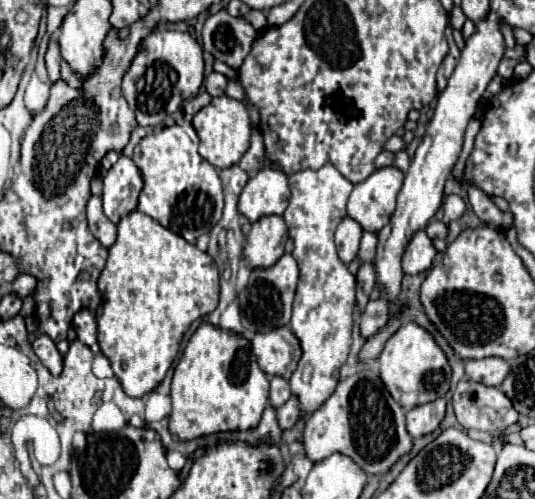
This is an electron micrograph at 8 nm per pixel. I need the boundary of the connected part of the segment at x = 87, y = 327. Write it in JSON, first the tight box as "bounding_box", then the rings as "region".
{"bounding_box":[74,309,96,347],"region":[[[82,309],[80,313],[74,315],[74,329],[78,333],[78,341],[82,341],[84,345],[92,347],[96,343],[96,319],[92,315],[92,311]]]}

